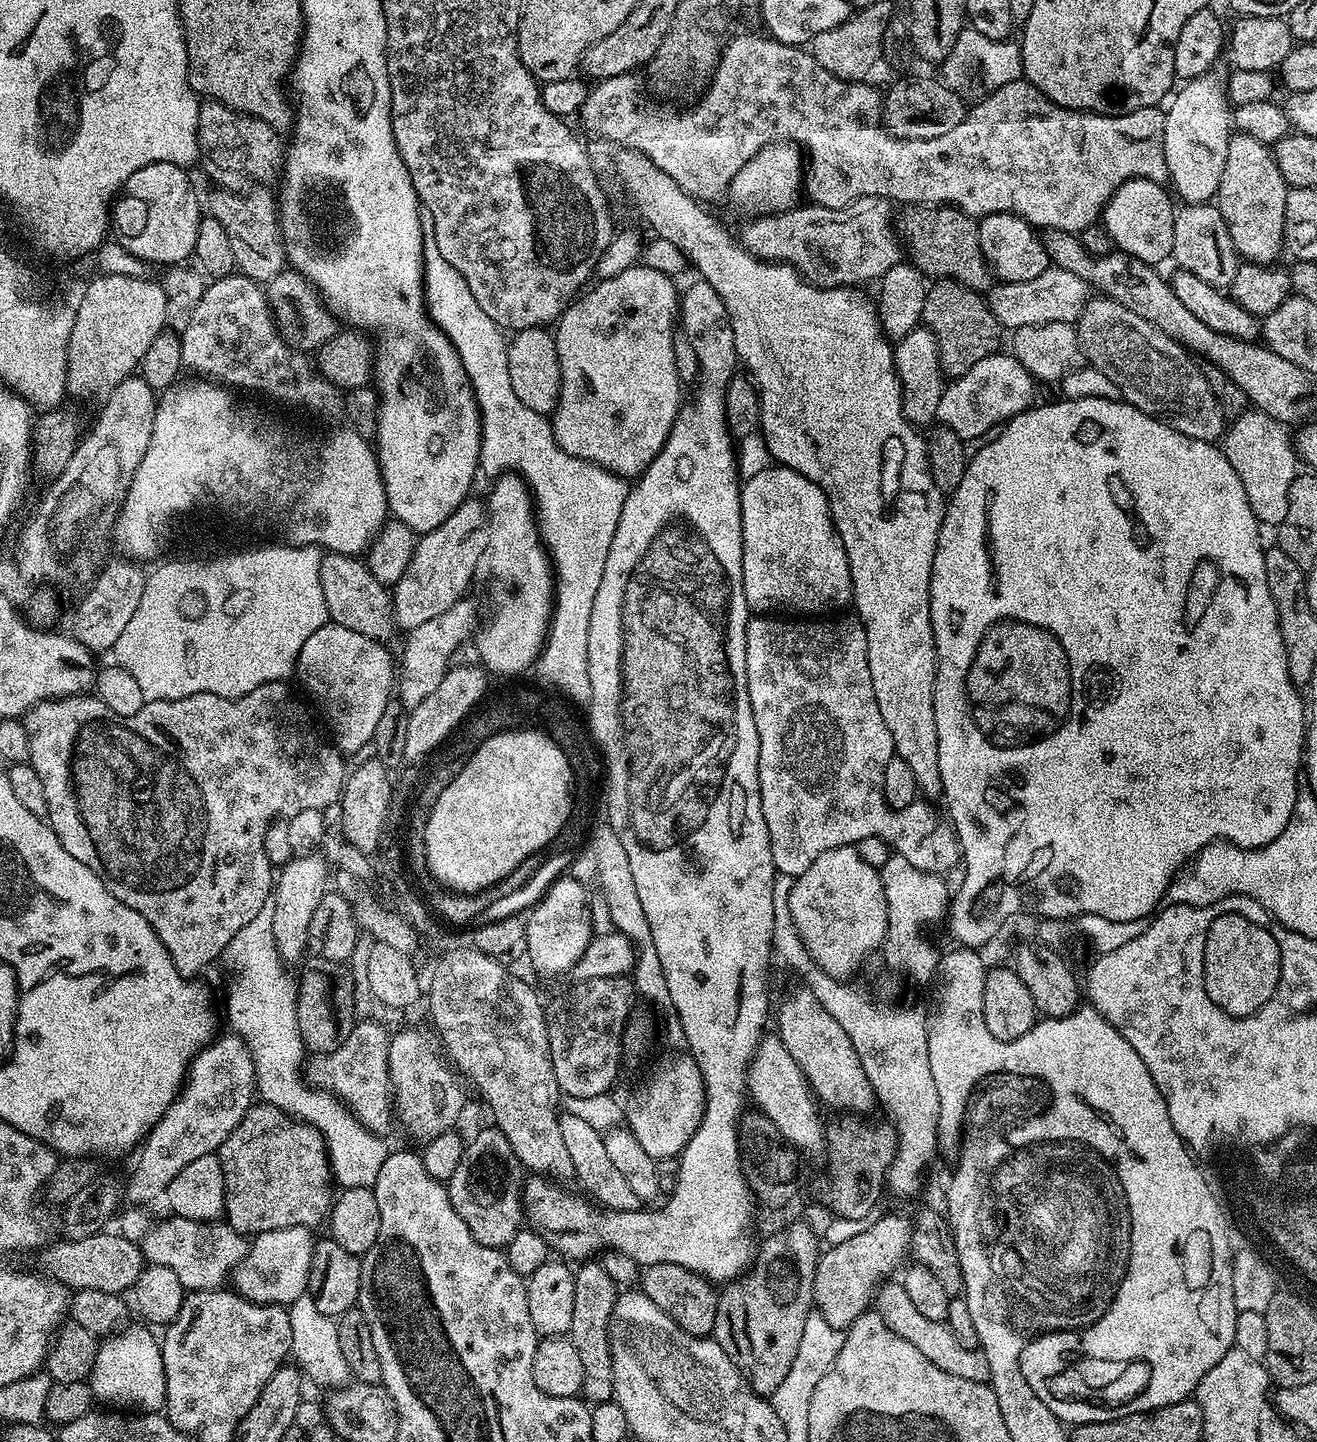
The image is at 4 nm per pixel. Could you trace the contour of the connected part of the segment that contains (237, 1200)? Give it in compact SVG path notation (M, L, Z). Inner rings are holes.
M257 1103L245 1114L230 1138L226 1138L218 1155L226 1186L224 1216L226 1223L235 1232L248 1238L266 1230L282 1230L290 1226L312 1230L315 1229L315 1224L320 1224L323 1220L325 1223L329 1219L334 1199L334 1181L328 1160L328 1147L324 1144L320 1131L304 1120L295 1120L273 1104Z

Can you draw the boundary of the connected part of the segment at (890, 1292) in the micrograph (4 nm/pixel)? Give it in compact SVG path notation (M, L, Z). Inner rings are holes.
M881 1283L874 1297L874 1310L898 1334L898 1338L906 1338L910 1346L924 1355L929 1362L934 1362L938 1370L946 1370L946 1374L954 1374L954 1378L966 1378L966 1382L985 1383L989 1379L988 1360L980 1348L966 1349L961 1347L947 1322L934 1322L922 1314L913 1305L912 1300L906 1295L903 1283Z

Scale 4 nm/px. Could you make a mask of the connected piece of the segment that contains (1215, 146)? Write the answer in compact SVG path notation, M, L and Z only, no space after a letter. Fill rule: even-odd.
M1214 67L1198 78L1181 83L1180 93L1178 88L1171 97L1172 105L1164 112L1164 161L1168 167L1170 188L1177 197L1181 196L1185 205L1209 203L1222 182L1222 170L1226 170L1228 141L1234 120L1230 115L1226 87L1229 73L1223 72L1222 68Z

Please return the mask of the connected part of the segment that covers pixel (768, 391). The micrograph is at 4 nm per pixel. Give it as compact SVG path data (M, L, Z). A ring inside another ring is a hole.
M625 151L616 168L620 171L620 180L628 191L628 196L644 214L644 220L653 228L655 235L661 240L674 242L683 254L685 261L690 262L700 271L699 279L703 283L714 286L716 297L722 298L722 306L726 306L728 321L732 323L734 346L737 357L748 369L747 375L756 386L758 403L760 405L760 427L758 431L764 436L766 446L769 448L771 459L777 465L794 470L810 482L814 482L823 490L828 499L828 509L832 515L832 524L836 533L844 543L846 558L850 566L852 579L852 604L856 608L855 615L860 625L866 630L868 643L868 661L870 662L870 682L874 682L874 698L878 698L878 710L882 710L882 719L886 722L886 730L892 735L892 746L895 755L910 766L914 774L914 782L921 793L928 796L943 797L942 770L938 770L938 726L934 726L934 678L936 677L936 647L934 646L934 630L930 622L930 574L934 566L934 550L938 542L938 530L942 530L942 518L946 507L946 496L938 490L932 473L928 470L929 441L920 437L921 429L911 424L904 417L904 392L900 388L900 379L896 373L896 354L889 337L884 335L884 327L880 325L877 305L864 293L860 286L846 288L819 288L810 284L796 269L789 264L781 264L770 260L759 260L753 252L747 252L743 244L737 242L710 213L701 201L695 200L670 174L658 170L650 158L638 152Z

